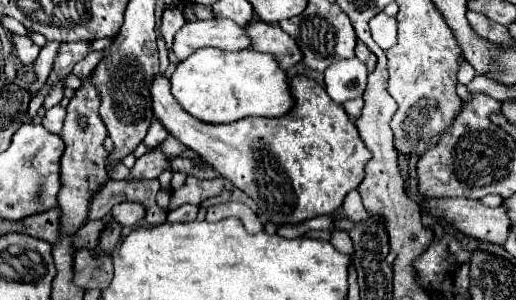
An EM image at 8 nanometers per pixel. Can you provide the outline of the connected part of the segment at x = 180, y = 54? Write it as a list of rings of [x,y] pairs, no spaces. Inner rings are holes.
[[[231,19],[187,21],[175,35],[173,53],[179,61],[187,59],[201,47],[219,47],[225,51],[241,51],[251,47],[245,27],[237,27]]]

